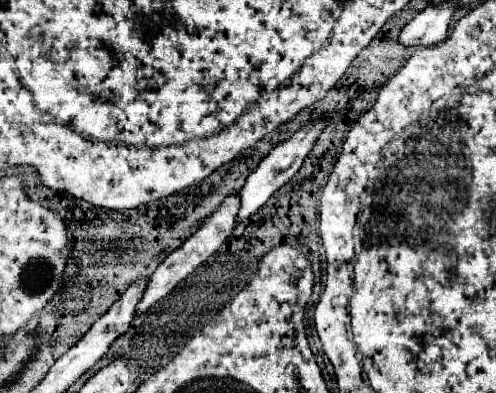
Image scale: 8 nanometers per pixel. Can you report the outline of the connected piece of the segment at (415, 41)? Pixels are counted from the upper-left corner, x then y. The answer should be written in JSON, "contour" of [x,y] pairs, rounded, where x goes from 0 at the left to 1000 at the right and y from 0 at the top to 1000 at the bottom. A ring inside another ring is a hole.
{"contour":[[[895,8],[847,28],[806,84],[810,120],[875,120],[903,89],[903,64],[919,33],[915,8]]]}

